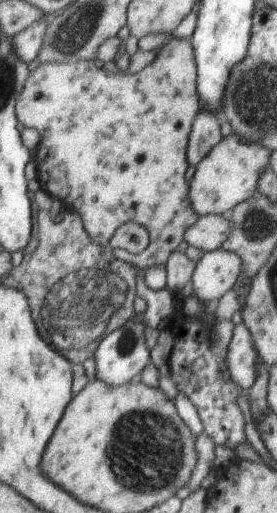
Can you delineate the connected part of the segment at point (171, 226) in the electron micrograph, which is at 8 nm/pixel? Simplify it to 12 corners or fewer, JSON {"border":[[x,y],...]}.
{"border":[[190,38],[140,73],[46,62],[19,121],[36,175],[108,246],[166,266],[200,217]]}

